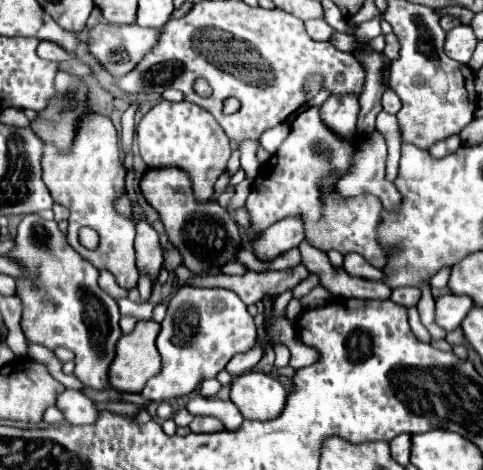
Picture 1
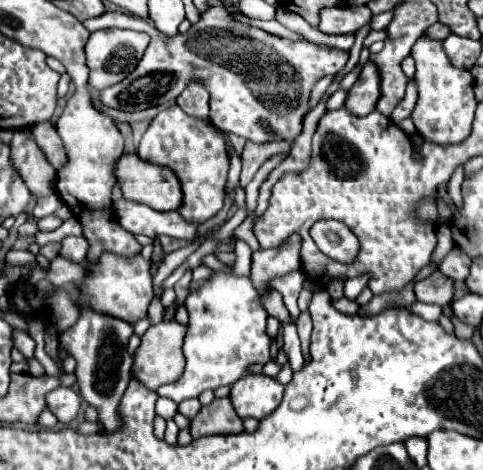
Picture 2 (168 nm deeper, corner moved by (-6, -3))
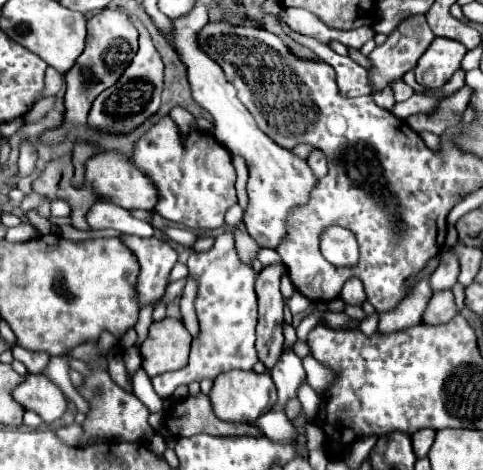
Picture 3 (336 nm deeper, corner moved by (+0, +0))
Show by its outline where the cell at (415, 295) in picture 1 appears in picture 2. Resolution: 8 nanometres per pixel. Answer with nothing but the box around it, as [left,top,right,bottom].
[414,272,452,304]

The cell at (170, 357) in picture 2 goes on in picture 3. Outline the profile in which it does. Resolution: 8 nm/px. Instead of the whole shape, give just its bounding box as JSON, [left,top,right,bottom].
[142,317,192,377]

